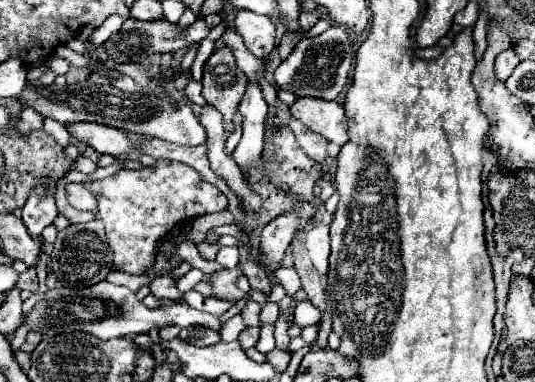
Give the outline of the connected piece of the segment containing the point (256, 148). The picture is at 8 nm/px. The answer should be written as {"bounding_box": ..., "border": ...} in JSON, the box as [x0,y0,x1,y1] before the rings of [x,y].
{"bounding_box":[232,85,268,169],"border":[[[248,85],[238,111],[242,113],[242,139],[236,145],[232,159],[238,163],[240,169],[258,169],[260,167],[260,153],[262,153],[262,133],[264,133],[264,119],[268,113],[266,101],[262,101],[262,93],[258,85]]]}

